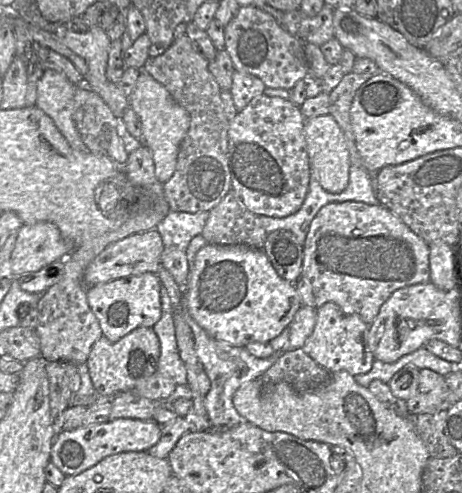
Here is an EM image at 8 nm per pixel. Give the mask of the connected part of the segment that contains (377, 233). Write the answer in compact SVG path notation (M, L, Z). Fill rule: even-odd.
M356 201L331 202L323 206L310 223L304 241L301 277L310 280L316 307L334 302L346 314L358 314L371 325L383 303L394 291L430 282L429 256L429 244L387 207Z

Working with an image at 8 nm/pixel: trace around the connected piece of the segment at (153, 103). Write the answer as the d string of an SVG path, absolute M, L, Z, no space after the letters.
M143 68L138 70L141 70L141 73L133 92L129 95L129 108L140 117L143 132L142 142L150 149L156 178L163 184L172 177L175 171L180 146L189 129L190 116L161 83Z

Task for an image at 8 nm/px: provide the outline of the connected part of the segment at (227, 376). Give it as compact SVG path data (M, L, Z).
M186 314L186 319L194 335L197 357L210 380L210 389L204 396L203 402L212 428L224 429L246 423L247 420L234 407L234 393L245 382L259 379L277 361L283 351L275 351L267 358L258 358L249 354L245 347L233 346L211 337L189 314Z

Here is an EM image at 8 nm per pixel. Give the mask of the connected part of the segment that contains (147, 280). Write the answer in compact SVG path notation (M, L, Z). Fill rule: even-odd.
M145 272L87 287L87 300L103 335L117 342L137 327L152 328L162 314L161 285L157 274Z

